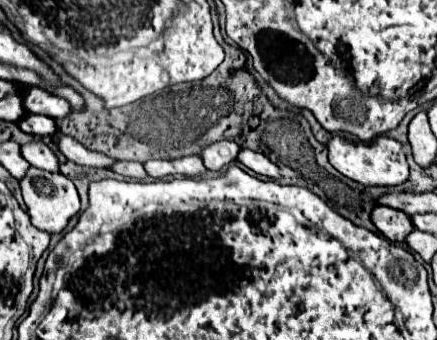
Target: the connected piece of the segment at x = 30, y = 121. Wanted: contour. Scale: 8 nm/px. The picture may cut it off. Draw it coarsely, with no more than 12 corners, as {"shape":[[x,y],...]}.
{"shape":[[26,113],[18,121],[24,133],[44,137],[56,133],[56,121]]}

